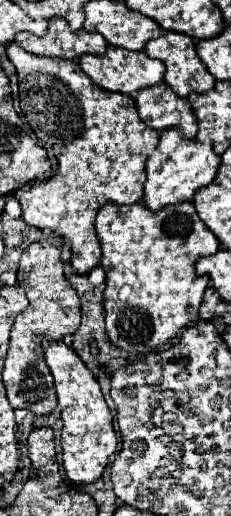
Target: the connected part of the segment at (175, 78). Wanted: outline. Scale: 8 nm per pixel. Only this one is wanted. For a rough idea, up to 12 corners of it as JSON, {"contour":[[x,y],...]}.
{"contour":[[165,31],[145,53],[165,63],[163,81],[179,95],[203,95],[215,79],[195,53],[195,41]]}

